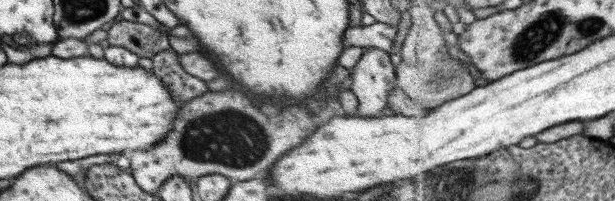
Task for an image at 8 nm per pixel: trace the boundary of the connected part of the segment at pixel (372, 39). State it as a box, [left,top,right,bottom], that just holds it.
[342,21,405,52]

